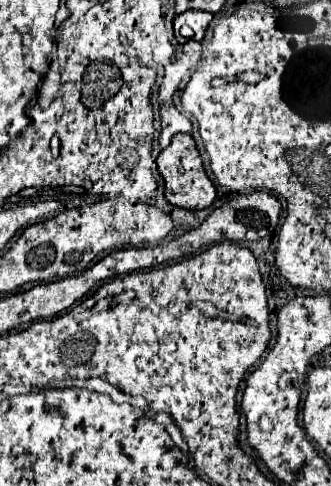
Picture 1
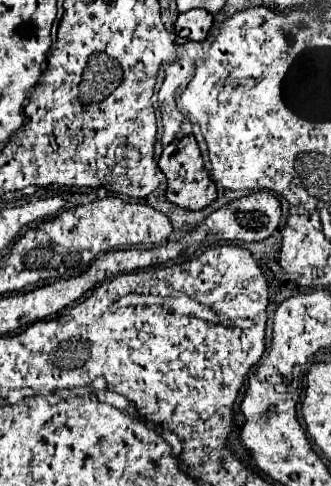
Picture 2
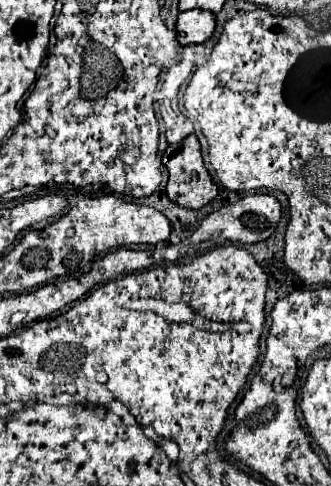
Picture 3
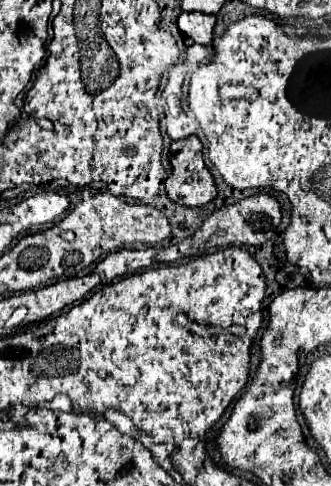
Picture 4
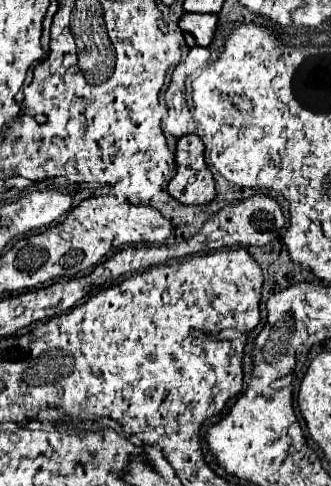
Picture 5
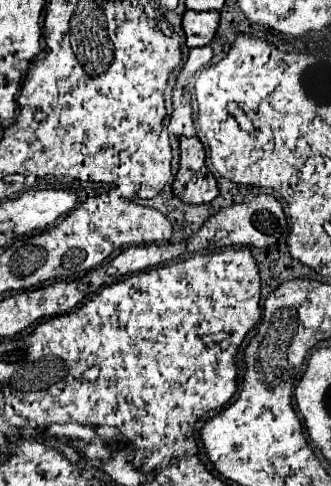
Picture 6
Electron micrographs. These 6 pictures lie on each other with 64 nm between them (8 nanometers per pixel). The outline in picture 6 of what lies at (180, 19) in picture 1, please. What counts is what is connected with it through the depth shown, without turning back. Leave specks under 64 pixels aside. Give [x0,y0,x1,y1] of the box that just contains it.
[182,10,220,48]

